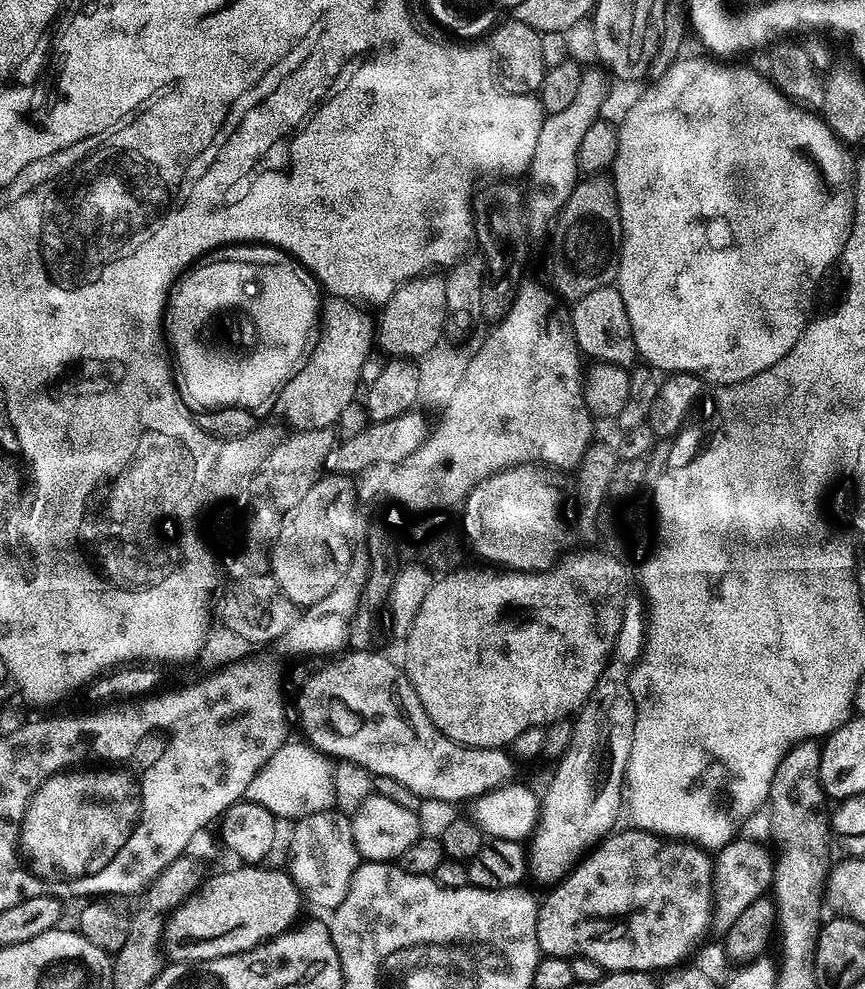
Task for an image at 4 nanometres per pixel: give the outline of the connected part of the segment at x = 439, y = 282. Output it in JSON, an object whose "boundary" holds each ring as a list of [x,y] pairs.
{"boundary":[[[425,274],[397,288],[396,293],[383,305],[384,313],[378,316],[378,344],[392,358],[419,358],[441,343],[440,335],[446,332],[448,307],[444,276]]]}

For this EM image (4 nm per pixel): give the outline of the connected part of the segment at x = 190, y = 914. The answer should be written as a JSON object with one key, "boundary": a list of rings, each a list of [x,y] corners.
{"boundary":[[[236,866],[229,872],[209,875],[204,883],[167,917],[162,937],[162,952],[169,961],[213,960],[245,952],[273,940],[297,923],[302,897],[287,871],[271,872],[268,866]]]}

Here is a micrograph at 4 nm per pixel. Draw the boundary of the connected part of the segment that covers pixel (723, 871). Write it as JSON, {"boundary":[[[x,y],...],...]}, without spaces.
{"boundary":[[[737,838],[715,853],[712,866],[712,923],[711,931],[723,934],[734,926],[734,921],[750,902],[761,899],[771,889],[774,856],[752,840]]]}

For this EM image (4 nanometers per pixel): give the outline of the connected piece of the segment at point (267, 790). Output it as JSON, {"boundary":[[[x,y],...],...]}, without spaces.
{"boundary":[[[285,742],[280,749],[254,774],[246,798],[251,804],[266,806],[281,821],[295,822],[303,816],[327,812],[335,805],[335,774],[333,761],[324,753],[316,751],[311,744]]]}

